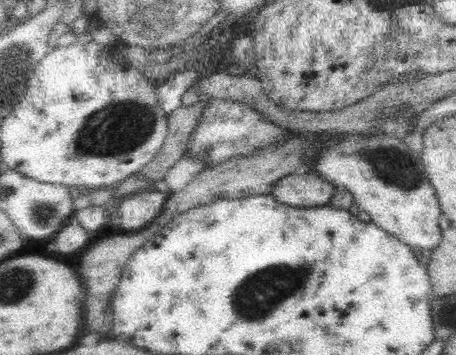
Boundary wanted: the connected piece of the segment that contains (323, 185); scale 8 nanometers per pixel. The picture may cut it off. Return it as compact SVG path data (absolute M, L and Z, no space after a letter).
M316 172L295 173L278 180L270 194L294 208L314 208L329 204L338 188L326 183Z

